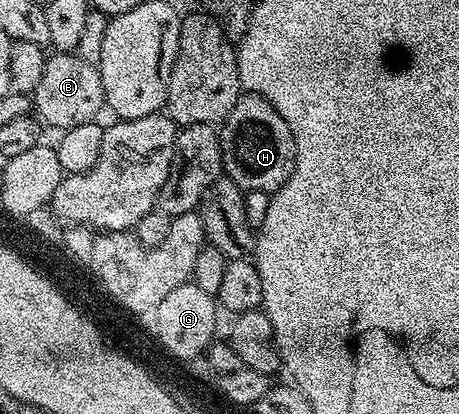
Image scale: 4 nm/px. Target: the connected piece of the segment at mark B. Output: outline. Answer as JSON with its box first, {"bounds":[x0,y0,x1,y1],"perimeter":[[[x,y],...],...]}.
{"bounds":[31,52,106,130],"perimeter":[[[57,52],[50,55],[43,66],[43,78],[31,94],[31,104],[36,115],[48,127],[50,124],[51,127],[57,128],[56,130],[94,123],[101,108],[103,112],[106,107],[100,67],[73,52]]]}

